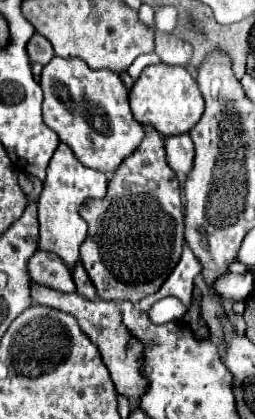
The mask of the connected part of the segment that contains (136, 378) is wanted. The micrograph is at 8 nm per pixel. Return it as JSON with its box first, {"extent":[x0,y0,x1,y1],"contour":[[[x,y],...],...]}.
{"extent":[30,282,148,398],"contour":[[[32,282],[30,286],[30,296],[34,304],[44,304],[50,308],[58,308],[64,310],[66,314],[72,314],[82,332],[88,334],[88,338],[98,346],[104,364],[110,370],[110,376],[114,380],[114,386],[120,394],[128,396],[128,398],[140,398],[144,394],[144,386],[148,384],[142,374],[140,374],[140,366],[142,366],[142,344],[140,340],[132,338],[132,334],[128,330],[124,330],[122,320],[120,320],[120,312],[118,312],[118,302],[108,302],[108,300],[86,300],[80,294],[62,294],[58,290],[52,290],[48,286],[40,286],[36,282]]]}

